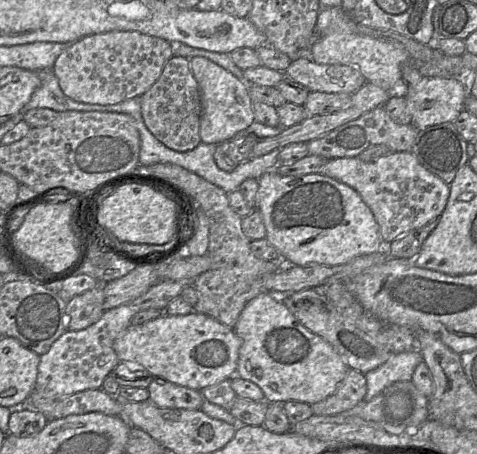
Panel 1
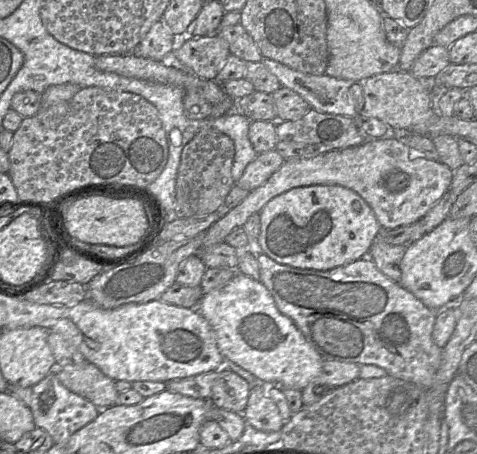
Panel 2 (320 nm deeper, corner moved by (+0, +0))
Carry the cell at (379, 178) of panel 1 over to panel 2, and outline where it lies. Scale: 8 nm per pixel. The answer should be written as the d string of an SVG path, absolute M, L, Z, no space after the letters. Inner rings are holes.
M387 135L367 139L354 147L332 150L311 158L288 159L265 183L248 193L247 197L227 214L214 222L204 234L198 254L225 238L261 209L275 196L292 188L309 185L340 185L358 193L373 210L382 229L393 229L419 221L449 189L453 173L440 161L417 155L401 138Z

